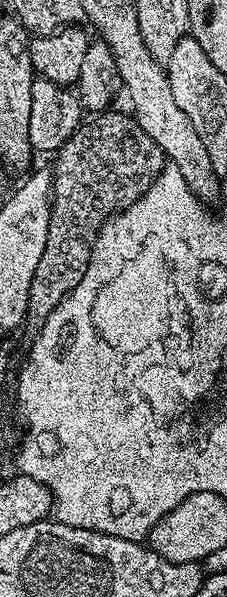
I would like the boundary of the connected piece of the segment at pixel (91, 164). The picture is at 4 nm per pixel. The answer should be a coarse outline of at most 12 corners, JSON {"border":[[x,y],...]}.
{"border":[[130,112],[54,154],[49,239],[29,287],[43,325],[103,224],[149,191],[161,147]]}

